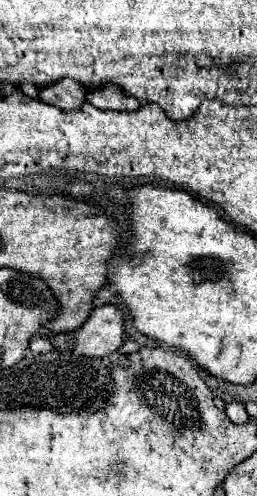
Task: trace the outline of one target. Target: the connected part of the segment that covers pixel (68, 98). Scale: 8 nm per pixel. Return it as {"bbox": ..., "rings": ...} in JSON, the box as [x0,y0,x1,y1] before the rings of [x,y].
{"bbox":[38,79,86,111],"rings":[[[60,79],[52,85],[38,87],[38,99],[62,111],[78,109],[84,103],[84,95],[86,95],[86,89],[74,79]]]}

